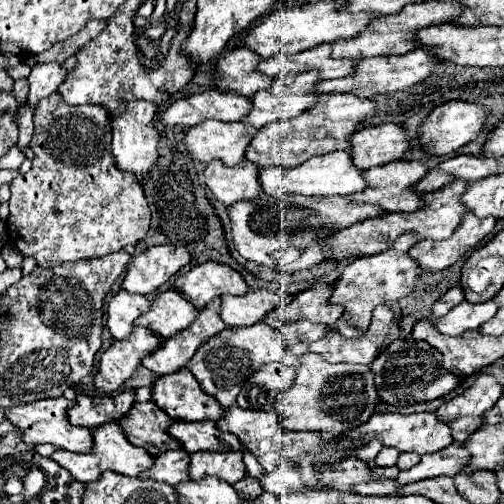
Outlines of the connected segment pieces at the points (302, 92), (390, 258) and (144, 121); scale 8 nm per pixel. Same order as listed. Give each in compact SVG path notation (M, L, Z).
M315 73L273 79L273 85L269 89L259 91L251 97L253 107L247 117L241 119L241 123L263 127L271 121L297 117L317 101L315 95L307 93L317 81L319 79Z
M405 233L405 235L397 237L397 241L387 251L377 253L377 255L369 255L369 257L359 257L343 269L343 273L339 275L339 279L333 285L331 299L329 299L333 305L345 307L341 319L337 321L339 333L343 333L345 337L363 335L367 331L369 321L371 321L371 311L379 303L401 299L415 289L415 283L421 275L421 269L415 265L415 261L411 261L411 257L407 257L407 249L417 241L419 241L419 237L415 237L413 233Z
M125 101L125 111L119 113L119 117L111 117L111 133L113 133L113 155L115 163L119 169L143 175L151 171L151 165L155 165L157 157L157 143L159 143L159 133L153 127L157 105L151 101Z

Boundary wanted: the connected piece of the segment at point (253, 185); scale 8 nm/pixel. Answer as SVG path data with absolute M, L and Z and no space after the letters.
M247 159L235 167L225 167L221 161L209 161L203 169L205 185L217 201L231 205L245 199L255 199L261 193L259 167Z

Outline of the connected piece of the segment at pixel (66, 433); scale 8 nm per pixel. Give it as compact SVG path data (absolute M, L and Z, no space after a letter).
M65 397L57 399L41 399L33 401L27 405L17 405L17 407L7 407L5 417L11 421L19 431L21 431L21 441L27 445L37 445L37 443L49 443L65 451L75 451L83 453L91 449L91 431L83 427L73 427L67 419L67 409L73 405L73 401L67 401Z

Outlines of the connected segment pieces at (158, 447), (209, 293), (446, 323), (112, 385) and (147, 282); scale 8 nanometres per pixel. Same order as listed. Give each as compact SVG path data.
M153 401L149 403L135 403L129 413L117 419L117 425L123 429L123 435L135 445L143 447L149 455L159 455L169 449L181 449L179 441L175 441L167 433L167 425L171 417L163 413Z
M205 261L195 265L189 273L175 279L175 291L179 291L197 311L213 297L243 295L249 291L243 277L229 265Z
M493 299L477 303L477 305L461 301L447 315L431 319L431 323L435 325L435 329L439 333L459 335L459 333L463 333L467 329L479 329L479 325L489 321L495 313L497 313L497 305L495 305Z
M135 327L127 339L113 341L113 345L101 355L99 369L93 377L93 385L101 393L113 393L119 385L123 385L141 359L159 347L159 337L149 329Z
M173 245L149 247L145 253L133 257L121 285L129 293L141 293L141 295L153 293L189 261L191 257L183 247Z

